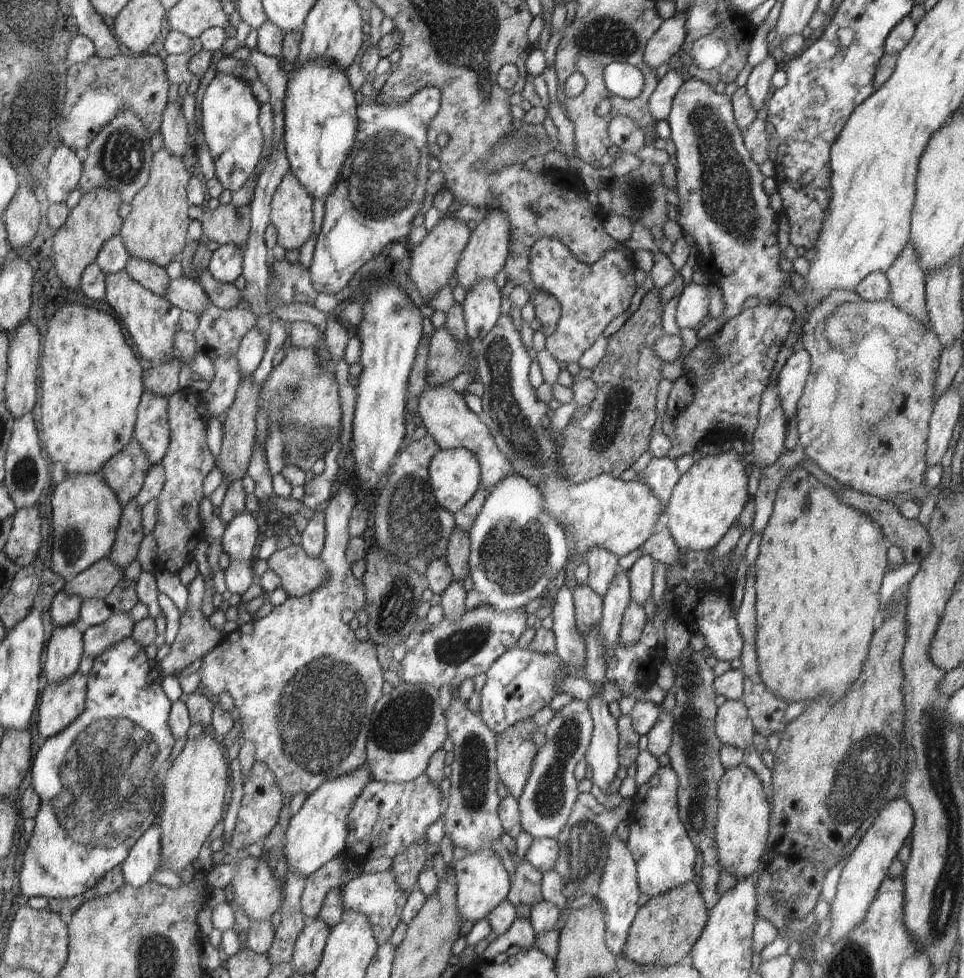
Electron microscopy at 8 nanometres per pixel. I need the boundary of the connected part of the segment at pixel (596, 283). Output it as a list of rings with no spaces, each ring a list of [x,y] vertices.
[[[542,237],[529,252],[529,273],[536,290],[548,291],[561,306],[556,332],[548,335],[545,349],[558,362],[579,361],[581,353],[588,349],[608,328],[608,323],[628,310],[630,300],[636,292],[634,281],[636,264],[620,251],[610,249],[594,264],[579,261],[560,240]]]

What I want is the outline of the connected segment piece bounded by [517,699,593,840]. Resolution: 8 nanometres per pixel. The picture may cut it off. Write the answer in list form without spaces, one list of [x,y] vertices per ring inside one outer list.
[[[574,699],[557,710],[542,731],[546,734],[547,742],[537,748],[530,776],[517,803],[523,830],[534,839],[556,840],[580,794],[574,768],[585,758],[593,733],[593,720],[588,705],[584,701]]]

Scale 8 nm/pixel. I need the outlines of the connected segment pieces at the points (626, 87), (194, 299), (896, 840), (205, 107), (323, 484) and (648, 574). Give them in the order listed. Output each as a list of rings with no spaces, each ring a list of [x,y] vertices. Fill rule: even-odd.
[[[628,63],[606,65],[603,79],[610,92],[626,96],[640,94],[645,85],[645,76],[640,69]]]
[[[186,276],[169,280],[169,285],[166,285],[165,298],[181,311],[189,310],[199,316],[210,302],[198,280],[193,281]]]
[[[896,797],[888,801],[878,813],[869,829],[861,836],[857,847],[850,853],[848,862],[844,865],[837,885],[835,898],[831,902],[829,929],[830,941],[844,938],[856,925],[863,922],[870,904],[875,899],[876,891],[881,887],[882,881],[888,876],[888,868],[892,859],[898,854],[904,840],[910,836],[914,824],[914,815],[908,801]]]
[[[217,72],[204,92],[202,102],[202,132],[215,164],[215,176],[224,189],[240,190],[261,158],[264,136],[258,125],[258,102],[252,86],[239,76]]]
[[[338,437],[336,442],[331,446],[331,449],[328,449],[326,454],[322,456],[325,459],[325,469],[322,474],[316,475],[303,486],[305,495],[302,502],[309,509],[322,509],[330,500],[336,474],[338,474],[338,470],[341,468],[336,461],[336,456],[342,452],[342,442],[340,441],[340,437]]]
[[[648,555],[641,556],[628,571],[631,586],[631,600],[642,608],[653,591],[655,560]]]

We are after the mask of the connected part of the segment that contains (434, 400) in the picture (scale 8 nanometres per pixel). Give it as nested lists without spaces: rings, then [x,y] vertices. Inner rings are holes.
[[[426,385],[419,398],[417,413],[421,416],[424,428],[439,446],[445,448],[467,448],[473,452],[480,463],[481,485],[490,491],[500,480],[508,475],[518,475],[511,462],[500,452],[486,424],[474,414],[465,403],[464,395],[446,385]]]

